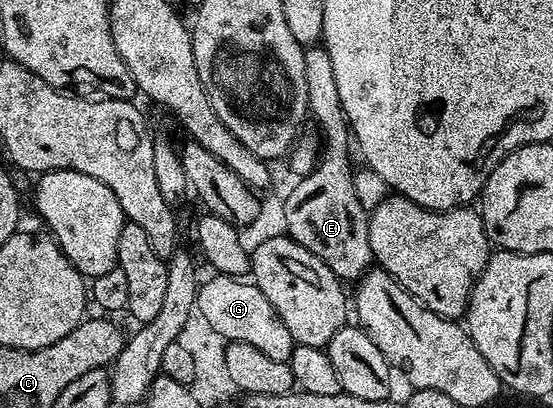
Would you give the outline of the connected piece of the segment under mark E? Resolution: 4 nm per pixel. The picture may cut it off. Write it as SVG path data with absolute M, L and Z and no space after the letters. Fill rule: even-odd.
M304 48L305 57L305 81L309 83L309 103L307 108L310 116L315 117L323 137L327 140L327 150L322 150L321 156L315 164L315 169L307 176L300 176L292 187L291 194L282 202L285 207L287 222L286 236L292 237L305 251L313 251L329 271L344 283L358 282L359 278L372 268L373 258L369 247L369 216L368 210L361 207L361 199L357 199L357 191L353 191L353 164L351 165L351 153L347 148L352 148L353 134L347 124L347 116L341 107L341 95L337 95L337 78L333 76L333 62L330 61L326 48Z

